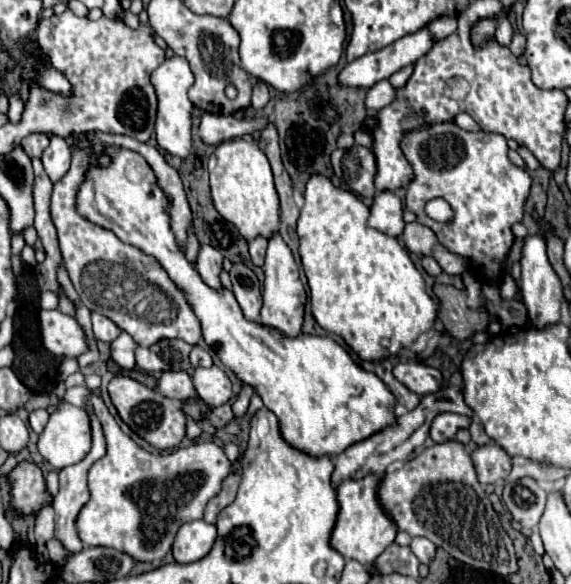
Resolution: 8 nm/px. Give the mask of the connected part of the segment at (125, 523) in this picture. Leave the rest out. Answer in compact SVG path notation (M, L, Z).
M97 374L86 376L86 386L92 392L92 410L102 424L106 454L88 470L90 500L76 518L78 536L84 546L114 548L136 562L162 560L172 550L178 528L184 522L204 516L208 500L218 494L232 464L224 450L214 442L196 442L168 454L144 450L120 430L104 400L95 395L94 388L100 385L101 378Z

